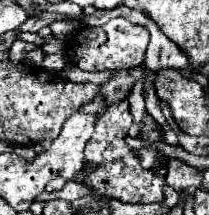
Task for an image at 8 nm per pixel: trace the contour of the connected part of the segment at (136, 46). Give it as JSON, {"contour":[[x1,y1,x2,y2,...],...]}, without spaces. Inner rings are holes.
{"contour":[[112,18,108,24,100,28,84,28,74,38,74,54,70,50,70,60,80,66,80,70,86,72,100,72,100,70,120,70,120,68,132,68,144,62,144,54,148,48,150,32,140,26,132,24,126,18]]}

